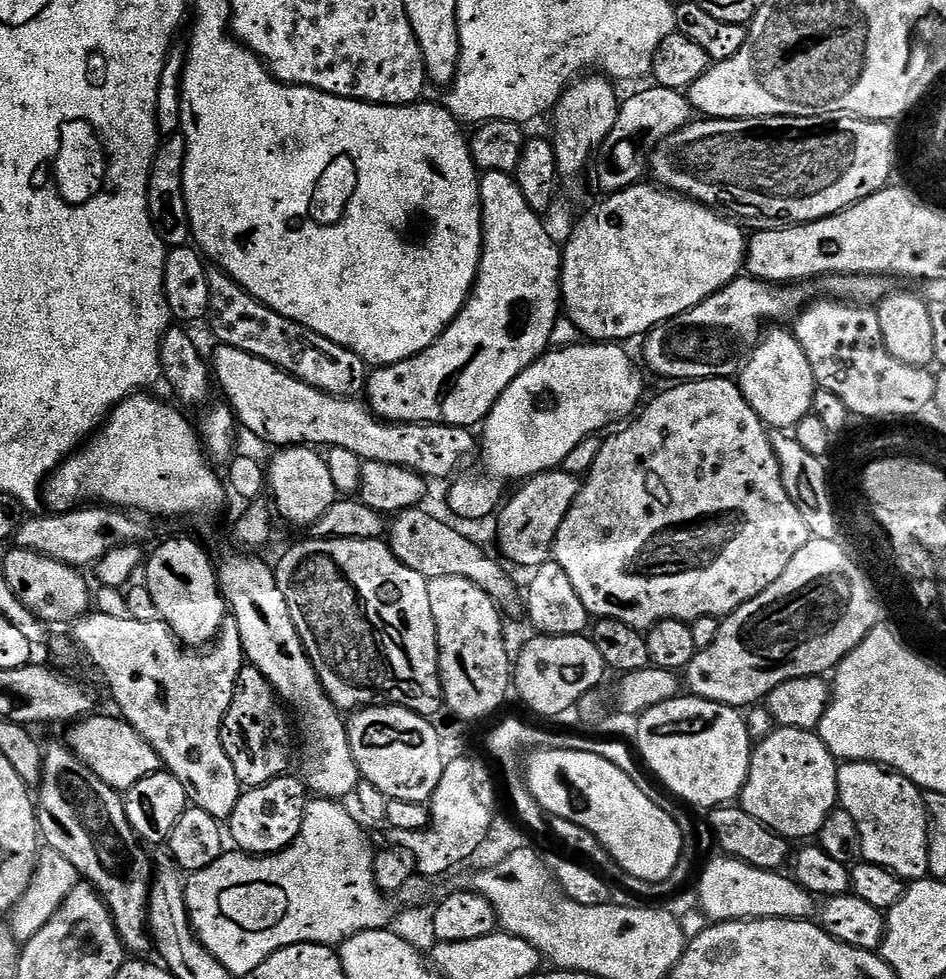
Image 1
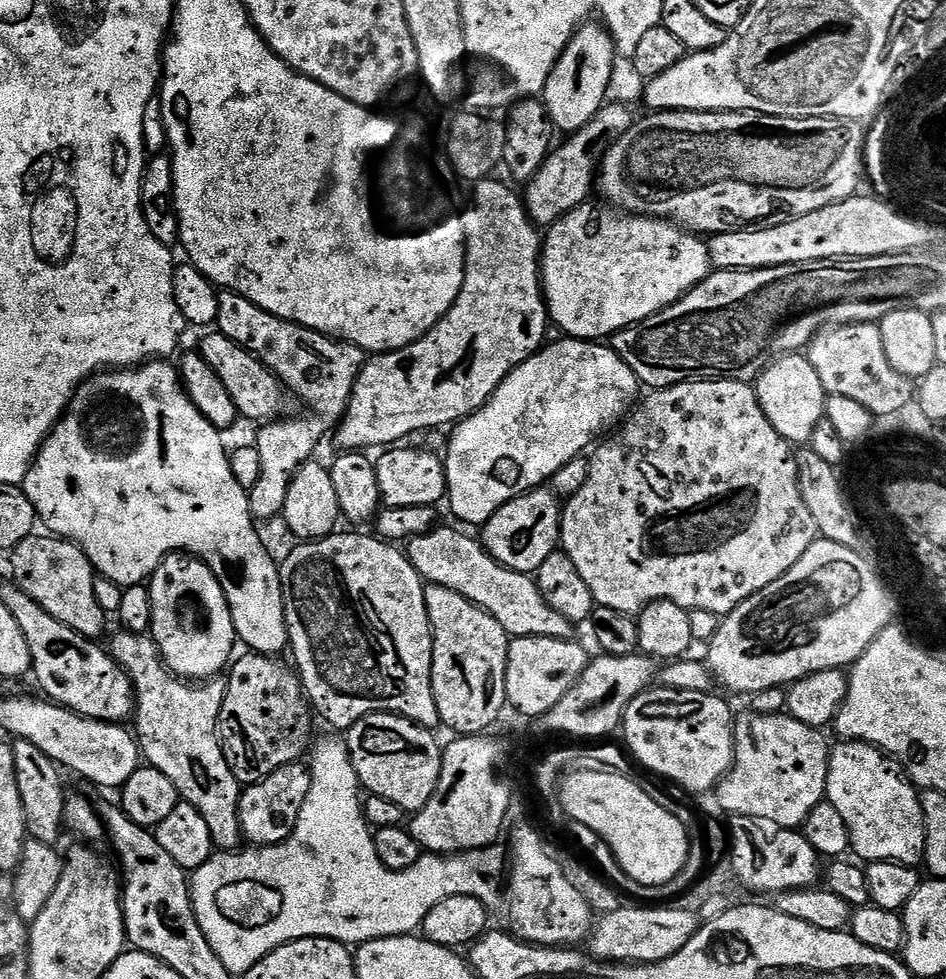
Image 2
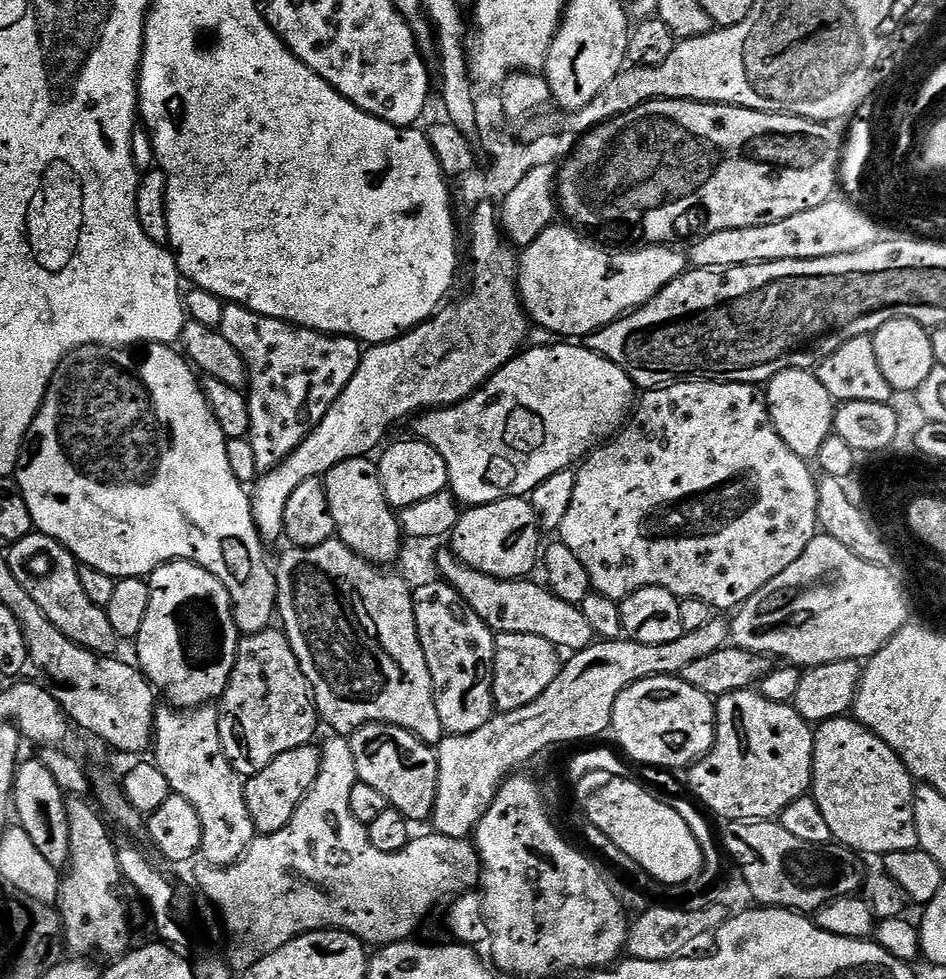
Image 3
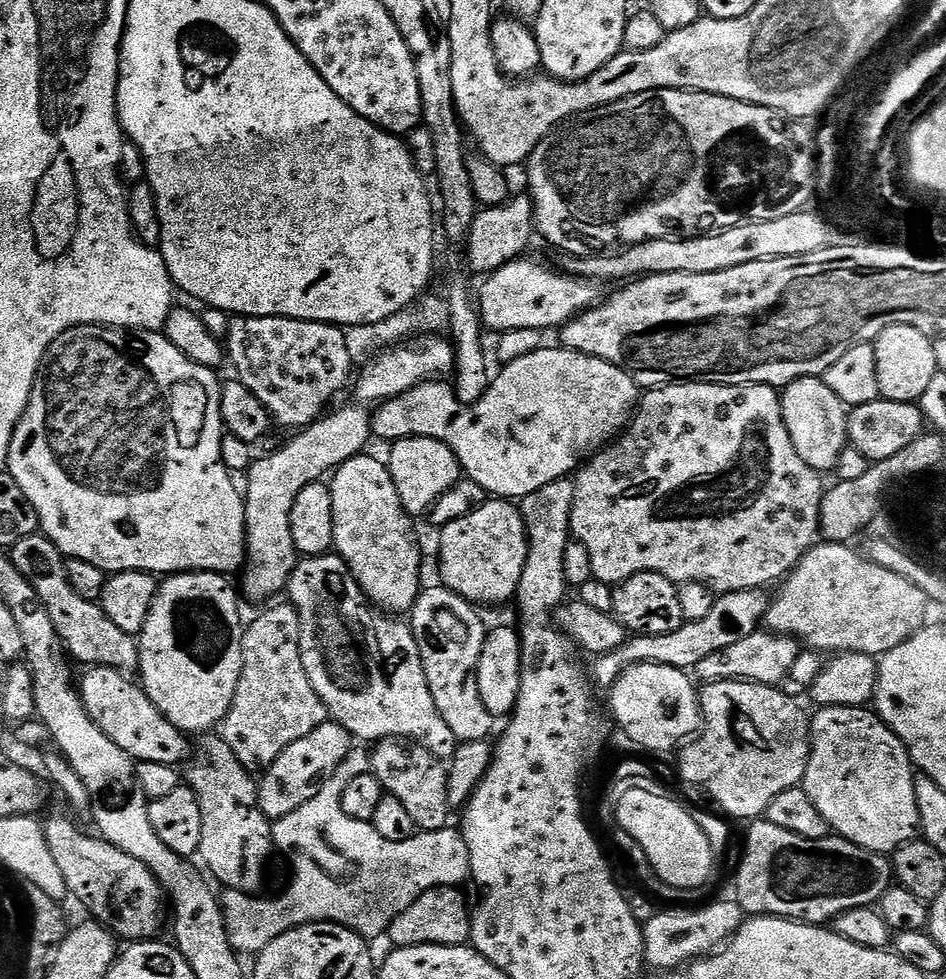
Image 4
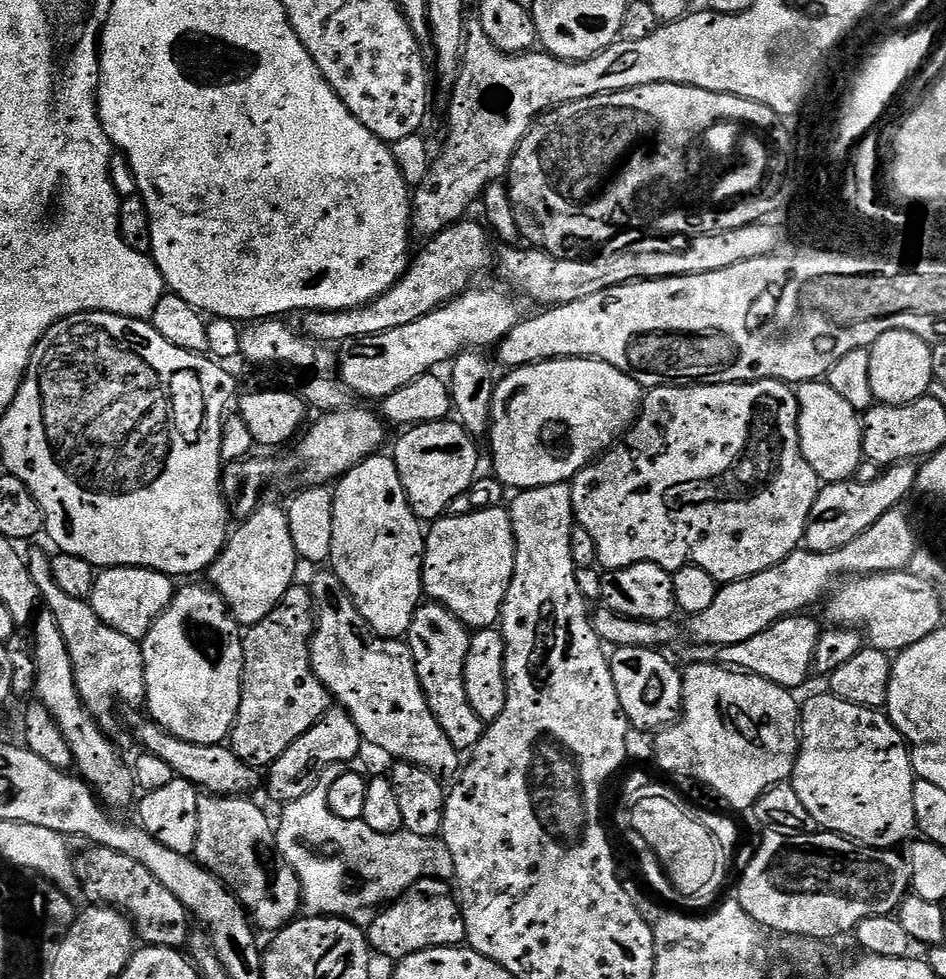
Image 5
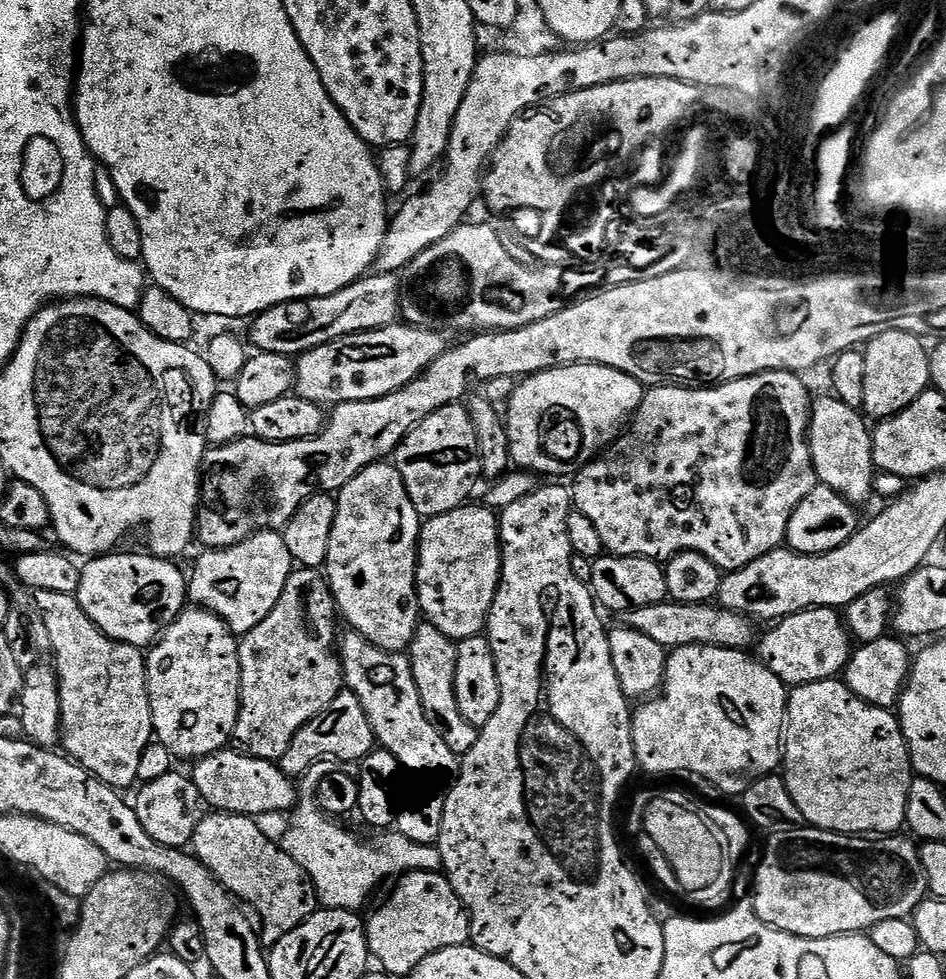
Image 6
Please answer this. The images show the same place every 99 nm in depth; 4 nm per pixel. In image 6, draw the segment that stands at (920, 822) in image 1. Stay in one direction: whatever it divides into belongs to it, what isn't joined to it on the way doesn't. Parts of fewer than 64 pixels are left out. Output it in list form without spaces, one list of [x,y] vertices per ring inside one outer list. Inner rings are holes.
[[[843,679],[810,682],[789,691],[782,775],[794,806],[802,810],[805,821],[813,828],[841,832],[843,836],[883,838],[905,827],[910,757],[897,713],[858,698]]]

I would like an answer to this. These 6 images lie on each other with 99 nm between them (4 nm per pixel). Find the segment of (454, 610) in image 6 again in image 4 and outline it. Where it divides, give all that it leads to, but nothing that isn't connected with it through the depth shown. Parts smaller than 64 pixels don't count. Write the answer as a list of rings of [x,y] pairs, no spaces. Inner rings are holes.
[[[504,498],[489,499],[466,518],[439,529],[438,536],[443,587],[473,606],[509,603],[515,597],[528,557],[528,531],[515,503]]]

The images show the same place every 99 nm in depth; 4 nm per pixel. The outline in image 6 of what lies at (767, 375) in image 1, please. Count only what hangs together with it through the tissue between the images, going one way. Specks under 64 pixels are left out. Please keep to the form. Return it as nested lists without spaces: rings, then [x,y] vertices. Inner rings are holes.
[[[827,394],[810,408],[810,423],[808,425],[808,449],[812,455],[812,465],[816,467],[816,479],[834,490],[842,498],[846,498],[853,506],[861,506],[874,496],[874,477],[878,469],[872,460],[872,434],[867,419],[857,409],[846,406],[835,394]]]

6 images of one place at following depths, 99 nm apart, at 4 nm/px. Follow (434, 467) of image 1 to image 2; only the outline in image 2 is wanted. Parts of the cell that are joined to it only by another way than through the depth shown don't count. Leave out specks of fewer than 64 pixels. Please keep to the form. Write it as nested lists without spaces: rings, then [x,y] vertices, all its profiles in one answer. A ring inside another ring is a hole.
[[[219,330],[209,331],[200,340],[198,351],[202,358],[206,358],[214,374],[222,378],[230,398],[234,398],[234,406],[241,417],[248,420],[260,420],[259,422],[271,422],[281,415],[284,408],[284,396],[286,389],[274,373],[269,370],[254,354],[250,354],[238,342],[230,342],[226,334]]]

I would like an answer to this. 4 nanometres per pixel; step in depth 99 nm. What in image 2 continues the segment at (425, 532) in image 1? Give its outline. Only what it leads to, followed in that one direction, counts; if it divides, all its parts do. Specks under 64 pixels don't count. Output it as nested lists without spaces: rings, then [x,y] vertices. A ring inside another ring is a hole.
[[[437,526],[431,532],[415,536],[413,540],[407,541],[408,561],[412,563],[421,580],[428,584],[446,586],[446,590],[454,590],[454,594],[462,594],[462,598],[474,602],[483,612],[490,614],[490,618],[494,618],[494,622],[498,622],[498,626],[502,626],[502,630],[506,630],[509,637],[541,636],[555,640],[573,639],[574,626],[566,618],[562,618],[562,614],[558,614],[558,610],[550,610],[546,598],[542,598],[535,579],[529,573],[515,572],[502,566],[486,551],[483,543],[477,537],[475,540],[474,537],[459,532],[459,530],[464,530],[456,528]]]

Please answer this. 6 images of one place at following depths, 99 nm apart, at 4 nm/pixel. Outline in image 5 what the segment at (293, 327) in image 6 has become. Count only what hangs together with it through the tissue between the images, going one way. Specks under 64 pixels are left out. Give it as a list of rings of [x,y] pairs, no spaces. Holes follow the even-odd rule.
[[[465,218],[431,237],[417,256],[415,253],[400,281],[389,292],[383,292],[378,299],[361,308],[347,308],[345,312],[299,313],[300,335],[332,346],[335,340],[351,342],[358,336],[377,336],[386,330],[398,330],[398,326],[410,326],[410,322],[418,322],[418,318],[444,307],[461,292],[468,291],[475,281],[472,279],[492,260],[492,252],[488,249],[489,233],[485,225],[480,224]]]

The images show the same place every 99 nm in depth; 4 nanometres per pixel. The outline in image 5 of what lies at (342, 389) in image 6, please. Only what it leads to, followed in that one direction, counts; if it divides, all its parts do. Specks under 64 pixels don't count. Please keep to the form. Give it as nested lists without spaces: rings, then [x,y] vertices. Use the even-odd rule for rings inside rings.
[[[469,287],[468,291],[461,292],[456,299],[448,301],[444,307],[418,318],[418,322],[410,322],[410,326],[398,326],[398,330],[386,330],[377,336],[358,336],[355,340],[345,343],[344,353],[340,356],[340,374],[338,374],[340,384],[357,397],[369,396],[373,402],[379,402],[385,396],[394,394],[394,390],[414,382],[420,376],[429,375],[439,364],[447,365],[462,352],[488,350],[488,347],[491,349],[499,345],[500,340],[510,330],[514,330],[514,326],[520,324],[522,313],[520,313],[519,302],[521,301],[511,291],[508,293],[500,288],[476,287]]]

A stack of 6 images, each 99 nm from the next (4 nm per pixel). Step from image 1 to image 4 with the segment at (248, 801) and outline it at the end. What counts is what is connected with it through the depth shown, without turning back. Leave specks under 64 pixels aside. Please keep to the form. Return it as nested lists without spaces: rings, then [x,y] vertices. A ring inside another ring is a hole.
[[[329,722],[318,726],[318,730],[310,730],[306,738],[298,738],[298,742],[290,742],[278,758],[268,768],[263,769],[258,780],[260,809],[269,821],[275,822],[286,818],[286,814],[294,814],[298,806],[306,806],[322,785],[338,770],[341,762],[354,751],[354,738],[342,725]]]

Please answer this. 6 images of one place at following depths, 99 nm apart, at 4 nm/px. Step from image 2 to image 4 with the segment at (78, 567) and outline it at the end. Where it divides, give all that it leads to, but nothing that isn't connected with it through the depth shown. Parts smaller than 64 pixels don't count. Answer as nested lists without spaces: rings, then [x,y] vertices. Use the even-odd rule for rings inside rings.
[[[43,534],[22,538],[22,542],[10,549],[10,559],[18,574],[22,574],[22,578],[26,578],[34,590],[38,590],[38,598],[42,598],[46,610],[50,610],[54,630],[58,630],[60,641],[75,663],[77,660],[83,666],[116,668],[125,674],[135,673],[139,669],[140,645],[137,637],[118,630],[97,601],[82,598],[82,594],[70,586],[66,557],[52,540]]]

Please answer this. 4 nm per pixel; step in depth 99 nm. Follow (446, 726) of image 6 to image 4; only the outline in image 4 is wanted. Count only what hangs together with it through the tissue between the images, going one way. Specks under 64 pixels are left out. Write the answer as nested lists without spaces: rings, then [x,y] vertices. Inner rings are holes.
[[[437,586],[425,587],[410,613],[414,642],[418,642],[418,654],[422,654],[422,670],[430,686],[430,695],[434,697],[434,706],[438,706],[438,714],[442,714],[446,726],[450,726],[454,738],[465,744],[488,740],[492,727],[498,724],[497,717],[486,710],[478,694],[476,667],[482,656],[486,627],[476,612],[479,611],[458,594]]]

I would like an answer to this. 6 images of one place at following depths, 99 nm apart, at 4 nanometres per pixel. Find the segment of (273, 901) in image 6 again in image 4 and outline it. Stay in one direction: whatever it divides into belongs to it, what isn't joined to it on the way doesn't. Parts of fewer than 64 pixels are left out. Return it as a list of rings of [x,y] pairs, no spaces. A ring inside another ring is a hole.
[[[209,735],[205,740],[208,741],[200,748],[204,757],[189,770],[188,776],[186,772],[187,787],[194,790],[198,806],[202,806],[199,859],[204,859],[203,867],[209,873],[212,871],[225,884],[225,889],[259,893],[268,859],[274,856],[274,845],[272,824],[260,809],[257,781],[249,769],[237,762],[234,750],[219,735]]]

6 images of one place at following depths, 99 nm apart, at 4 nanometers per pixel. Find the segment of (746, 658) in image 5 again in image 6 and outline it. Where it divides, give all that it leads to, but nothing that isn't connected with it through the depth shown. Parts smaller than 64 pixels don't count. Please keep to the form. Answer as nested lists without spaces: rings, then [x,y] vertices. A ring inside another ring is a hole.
[[[811,608],[802,610],[793,616],[786,616],[783,620],[775,621],[768,633],[761,635],[758,640],[758,659],[760,663],[774,674],[789,689],[797,688],[810,682],[822,682],[823,680],[835,680],[848,667],[848,659],[854,651],[854,641],[844,617],[834,608]]]

